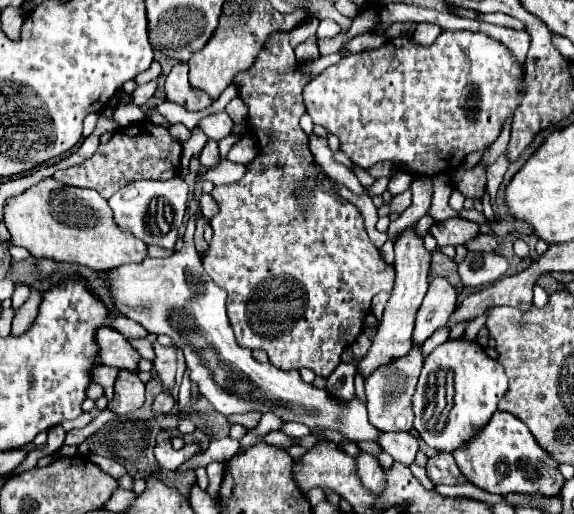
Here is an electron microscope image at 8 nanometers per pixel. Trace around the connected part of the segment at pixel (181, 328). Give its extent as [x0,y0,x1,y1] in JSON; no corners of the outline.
[111,159,383,444]

